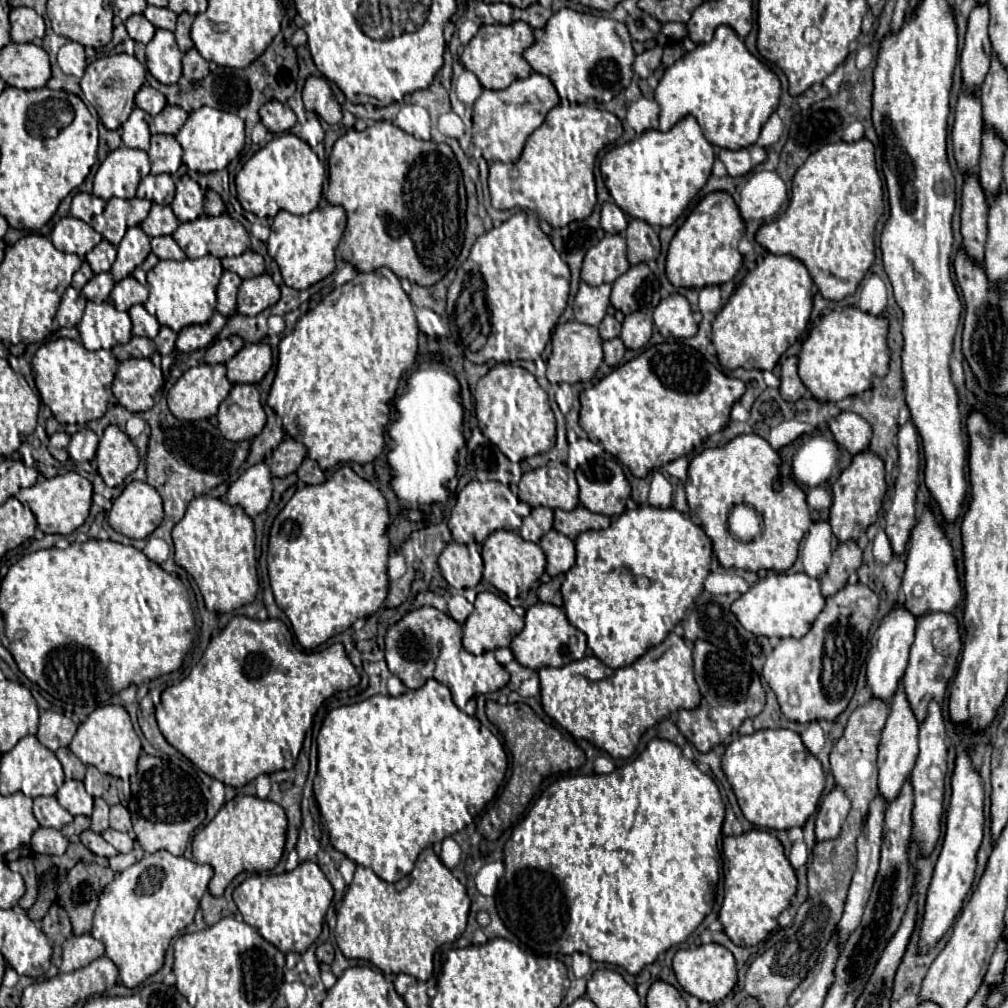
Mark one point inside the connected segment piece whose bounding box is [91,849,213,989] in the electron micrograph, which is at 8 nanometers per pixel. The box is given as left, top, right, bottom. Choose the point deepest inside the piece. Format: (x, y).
(139, 912)

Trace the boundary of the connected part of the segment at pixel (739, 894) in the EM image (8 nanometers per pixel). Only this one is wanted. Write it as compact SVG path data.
M759 829L737 837L725 837L722 872L725 899L719 921L723 923L725 935L739 947L761 943L777 927L777 917L789 907L797 889L797 877L785 857L783 845L771 833Z

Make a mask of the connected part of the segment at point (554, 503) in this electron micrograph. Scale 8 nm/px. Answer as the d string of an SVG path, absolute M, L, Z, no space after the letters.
M549 461L545 467L527 471L519 481L519 499L531 507L573 511L579 505L575 473L561 461Z

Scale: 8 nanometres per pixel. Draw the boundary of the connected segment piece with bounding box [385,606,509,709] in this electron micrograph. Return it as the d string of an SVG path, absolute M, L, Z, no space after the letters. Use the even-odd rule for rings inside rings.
M430 606L407 613L399 623L387 629L385 659L387 659L389 671L397 675L409 689L419 689L421 685L425 685L427 677L434 677L447 685L459 709L463 709L472 697L499 691L509 683L509 673L505 671L503 665L495 661L493 651L483 653L479 657L467 653L462 646L462 626L455 623L449 615ZM431 663L433 663L433 669L429 669Z

